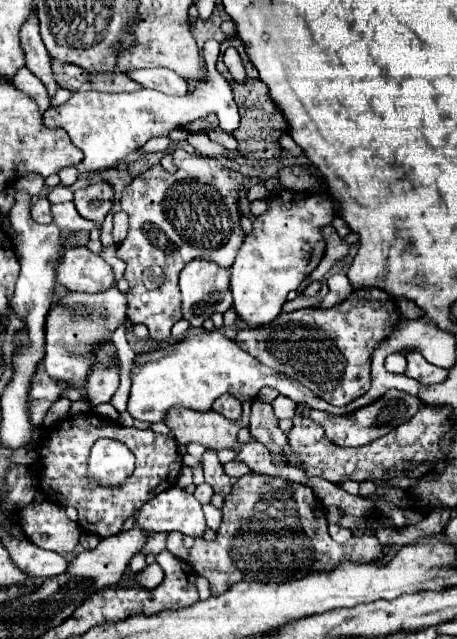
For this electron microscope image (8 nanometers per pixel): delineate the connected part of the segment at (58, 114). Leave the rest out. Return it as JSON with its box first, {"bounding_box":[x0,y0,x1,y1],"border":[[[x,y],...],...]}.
{"bounding_box":[44,40,240,186],"border":[[[208,40],[204,44],[204,62],[206,62],[206,78],[202,78],[192,92],[186,96],[168,96],[156,90],[138,90],[138,92],[76,92],[70,100],[58,108],[48,108],[44,114],[44,124],[50,128],[64,128],[68,136],[72,136],[72,144],[84,152],[84,160],[71,169],[62,169],[58,173],[60,184],[71,186],[80,174],[96,172],[104,168],[118,166],[130,152],[138,150],[144,142],[154,136],[166,136],[170,130],[178,126],[186,126],[196,118],[204,118],[208,114],[216,114],[220,120],[220,130],[234,132],[240,122],[238,106],[232,98],[230,84],[218,74],[216,60],[220,54],[220,44],[216,40]]]}

